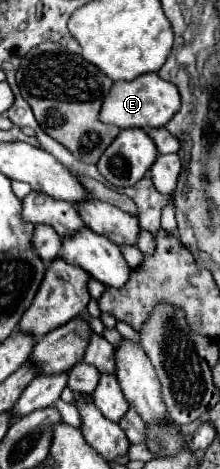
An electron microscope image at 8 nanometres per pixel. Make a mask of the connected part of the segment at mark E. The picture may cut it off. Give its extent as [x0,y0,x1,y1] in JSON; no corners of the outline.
[100,74,180,128]

